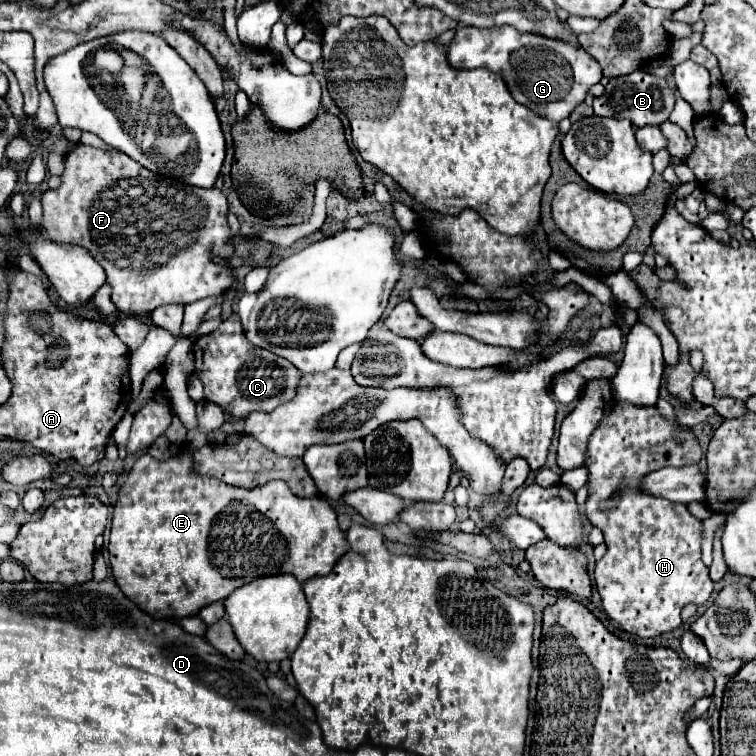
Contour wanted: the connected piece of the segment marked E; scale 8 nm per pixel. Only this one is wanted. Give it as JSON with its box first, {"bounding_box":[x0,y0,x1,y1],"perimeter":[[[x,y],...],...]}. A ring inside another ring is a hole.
{"bounding_box":[108,444,348,618],"perimeter":[[[186,444],[168,460],[142,454],[120,486],[118,502],[114,504],[108,546],[112,572],[120,590],[148,614],[156,618],[198,614],[206,604],[224,600],[236,588],[262,576],[288,572],[302,582],[314,574],[328,574],[340,554],[348,550],[346,536],[336,522],[336,512],[324,498],[300,498],[280,480],[254,488],[228,486],[196,472],[192,454]]]}

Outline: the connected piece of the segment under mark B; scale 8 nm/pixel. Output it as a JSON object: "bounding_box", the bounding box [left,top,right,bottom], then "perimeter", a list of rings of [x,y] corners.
{"bounding_box":[592,70,674,128],"perimeter":[[[636,70],[632,74],[612,78],[606,84],[604,94],[594,100],[592,108],[594,108],[594,116],[600,116],[600,118],[628,118],[636,128],[658,126],[670,116],[670,112],[674,108],[674,94],[666,86],[664,78],[656,78],[656,76],[646,74],[644,70]]]}

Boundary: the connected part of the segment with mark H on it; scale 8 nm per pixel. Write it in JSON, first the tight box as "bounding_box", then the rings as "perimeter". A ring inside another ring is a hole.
{"bounding_box":[586,404,712,638],"perimeter":[[[616,404],[614,410],[602,420],[602,424],[598,426],[598,430],[590,436],[590,444],[588,444],[588,460],[586,460],[586,468],[590,472],[590,498],[586,502],[586,516],[588,520],[600,528],[604,532],[604,542],[608,546],[606,554],[596,562],[596,568],[594,568],[594,578],[596,578],[596,588],[598,588],[598,594],[600,594],[600,600],[602,600],[602,606],[606,610],[606,614],[626,632],[634,634],[634,636],[642,636],[642,638],[650,638],[650,636],[658,636],[658,634],[664,634],[664,632],[674,632],[676,628],[680,628],[682,620],[680,620],[680,610],[686,606],[686,604],[704,604],[710,594],[712,594],[712,580],[708,576],[708,568],[702,564],[700,560],[700,534],[702,534],[702,522],[698,518],[694,518],[688,510],[686,510],[686,504],[680,504],[680,502],[670,502],[670,500],[662,500],[662,498],[652,498],[648,494],[642,494],[640,492],[640,478],[648,472],[654,472],[654,470],[660,470],[664,466],[686,466],[686,464],[698,464],[702,456],[702,450],[698,446],[698,440],[696,436],[690,432],[690,428],[686,426],[674,426],[670,422],[666,422],[656,408],[640,408],[640,406],[630,406],[630,404]]]}

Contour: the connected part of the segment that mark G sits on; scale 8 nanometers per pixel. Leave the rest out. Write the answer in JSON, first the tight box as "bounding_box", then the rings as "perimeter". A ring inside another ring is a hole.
{"bounding_box":[448,26,602,122],"perimeter":[[[512,26],[458,28],[450,42],[448,60],[454,68],[488,68],[500,74],[516,102],[552,122],[568,118],[570,112],[584,102],[586,92],[602,78],[598,62],[586,50],[580,50],[580,46],[536,34],[522,34]]]}

